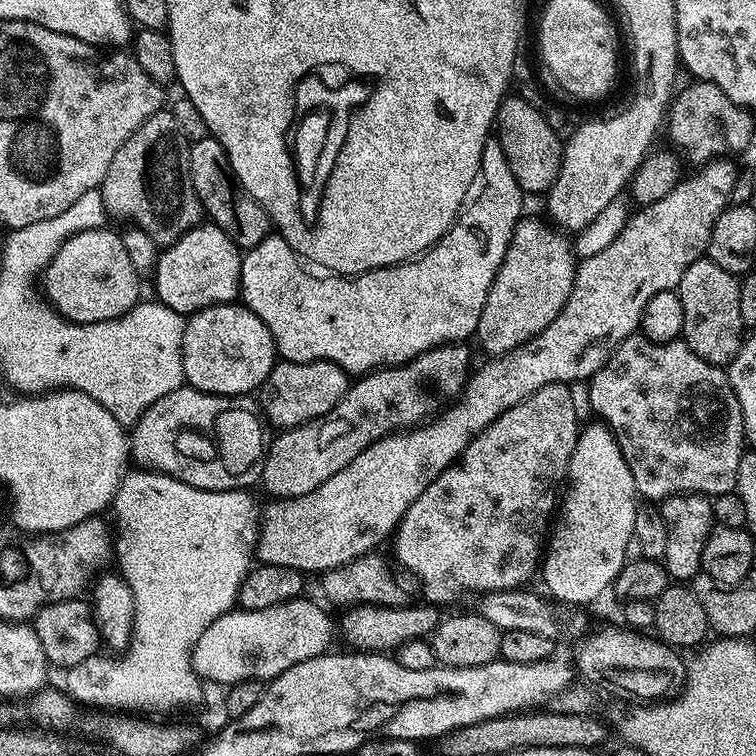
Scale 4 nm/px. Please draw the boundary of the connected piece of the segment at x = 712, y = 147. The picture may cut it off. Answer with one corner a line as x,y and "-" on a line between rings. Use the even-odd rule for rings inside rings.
705,80
692,82
689,88
681,87
666,113
668,136
692,160
708,162
720,158
723,152
740,152
752,136
753,113
740,108
718,86

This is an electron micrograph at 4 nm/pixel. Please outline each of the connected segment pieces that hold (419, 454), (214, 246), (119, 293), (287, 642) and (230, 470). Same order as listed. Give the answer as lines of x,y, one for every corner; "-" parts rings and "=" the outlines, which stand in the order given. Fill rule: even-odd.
724,162
705,163
701,167
704,169
701,170
700,176
681,179
664,198
659,199
658,202
654,202
652,205
646,205
639,210
633,211
628,219
624,221
624,229
616,235
614,242
610,242
610,246
606,246
606,250
602,250
598,254
594,254
590,258
580,260
577,263
576,277
572,283
570,298
564,303
564,309
560,311
558,318
554,318
554,322
550,322
550,326
546,326
546,330
538,333
533,340
527,340
521,348
515,348
513,352
508,352
505,356
489,359
487,361
489,364
482,365
480,372
479,368
473,371
467,384
464,385
464,391
459,399
451,406
445,408
435,419
411,430
401,430
393,435
383,436
378,442
366,446
366,450
362,450
362,454
358,454
358,458
354,458
345,468
338,470
338,474
334,474
334,478
326,478
326,482
322,482
322,486
318,486
318,490
310,490
310,494
302,494
301,496
293,496
291,498
280,498
272,502
265,518
263,515
262,529
258,536
259,563
273,564
274,566
290,566
291,568
300,569
305,574
311,574
311,572
325,574
331,572
332,569
338,569
344,564
358,559
360,556
365,556
373,550
379,549
379,544
387,536
389,539
395,533
396,527
400,525
401,518
406,514
406,510
410,510
410,506
418,498
418,494
422,494
422,490
426,490
426,486
430,486
430,482
434,482
434,478
438,478
438,474
442,474
452,464
455,464
461,454
466,450
466,446
470,446
473,438
482,430
486,430
486,426
490,422
494,422
506,410
510,410
510,406
514,406
518,402
530,398
530,394
534,394
542,386
546,386
547,384
571,385
573,383
572,380
581,380
581,382
584,382
591,378
608,361
608,357
612,355
616,345
621,344
623,340
627,340
629,336
633,335
639,329
642,310
646,306
646,302
650,302
650,298
654,298
654,294
673,291
679,285
682,274
686,274
688,267
695,260
701,259
707,253
710,234
714,230
714,222
722,215
724,209
729,207
732,199
732,191
734,190
734,182
738,175
738,168
735,168
734,165
720,163
=
201,222
157,255
155,299
181,314
200,312
215,304
231,304
240,296
241,259
241,249
217,224
=
111,227
91,228
85,232
74,234
62,245
54,258
42,270
44,292
47,303
66,320
73,324
97,324
118,318
130,311
135,304
141,303
141,273
130,262
130,254
126,254
124,237
119,231
111,232
=
305,598
287,600
266,610
240,608
222,614
192,648
192,668
201,681
231,686
243,680
267,682
278,674
306,662
306,658
323,656
329,651
328,616
=
185,386
174,390
170,394
166,394
166,398
158,398
158,402
154,402
149,408
140,415
137,424
131,425
130,428
130,456
133,461
136,460
141,469
151,470
154,472
166,472
169,476
176,480
186,482
195,488
202,490
210,490
211,492
230,492
240,490
245,487
244,483
248,480
248,475
255,473
261,467
266,451
266,436
264,440
265,421
262,419
261,409
258,407
257,401
251,395
246,396
212,396
209,392
199,392
198,389

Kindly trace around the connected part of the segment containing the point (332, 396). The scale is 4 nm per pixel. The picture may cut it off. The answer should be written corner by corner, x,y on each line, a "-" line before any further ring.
280,360
270,370
266,382
259,387
258,404
267,423
271,427
273,424
276,430
283,430
305,424
308,420
334,410
334,406
338,406
338,402
348,392
349,387
349,373
328,360
315,360
301,364

